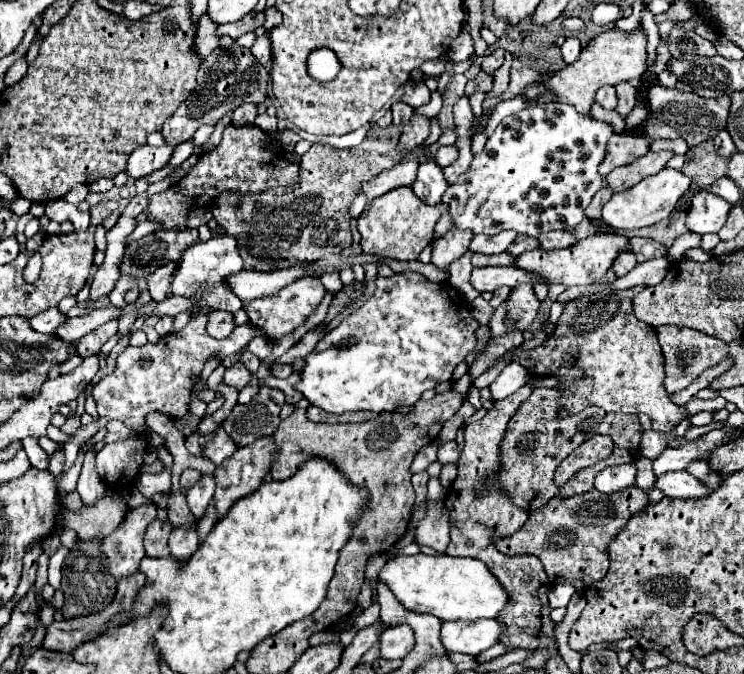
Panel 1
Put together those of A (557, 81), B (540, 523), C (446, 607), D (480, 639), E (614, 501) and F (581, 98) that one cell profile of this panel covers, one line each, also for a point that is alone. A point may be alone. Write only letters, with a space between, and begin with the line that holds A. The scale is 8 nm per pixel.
A F
B E
C
D

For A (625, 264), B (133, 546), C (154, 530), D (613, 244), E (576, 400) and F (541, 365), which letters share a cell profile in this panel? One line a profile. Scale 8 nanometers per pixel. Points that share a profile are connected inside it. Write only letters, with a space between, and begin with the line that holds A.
A
B
C
D
E F

